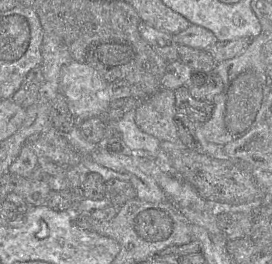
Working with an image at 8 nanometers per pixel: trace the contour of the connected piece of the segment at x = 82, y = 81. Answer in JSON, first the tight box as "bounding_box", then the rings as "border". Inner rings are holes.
{"bounding_box":[59,59,112,121],"border":[[[73,59],[61,69],[59,92],[66,98],[70,111],[79,121],[102,117],[112,102],[110,84],[94,68]]]}

